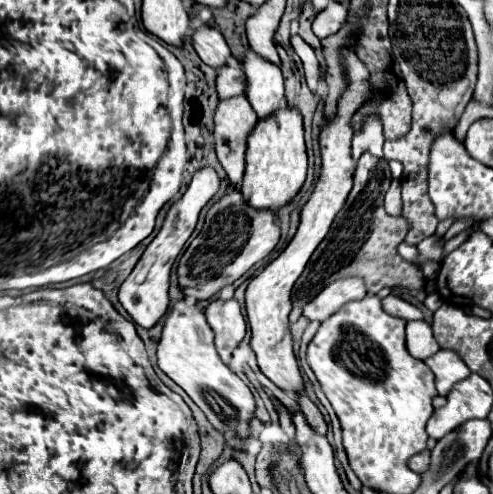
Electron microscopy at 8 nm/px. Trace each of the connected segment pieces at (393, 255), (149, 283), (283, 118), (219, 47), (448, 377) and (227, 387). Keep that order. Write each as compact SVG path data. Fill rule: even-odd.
M363 154L359 158L355 170L355 184L343 210L337 214L325 240L313 252L307 268L303 270L305 276L299 278L293 288L293 312L289 316L291 322L297 322L303 306L313 300L327 284L339 278L363 276L369 294L377 294L387 286L423 288L423 272L397 254L397 246L405 240L407 234L407 222L401 216L389 216L383 208L383 196L389 188L389 182L391 172L385 160L379 160L371 154Z
M203 166L201 170L197 170L193 174L189 186L187 186L187 192L181 196L181 200L171 204L159 234L151 240L151 244L145 248L141 260L137 262L137 266L133 268L129 278L123 282L123 286L119 290L119 302L131 314L133 322L137 322L139 326L153 328L155 322L167 312L167 306L169 306L167 292L169 292L169 274L171 274L171 268L173 268L173 264L175 264L183 244L193 234L201 208L215 196L217 190L219 190L219 176L217 176L217 172L213 168L209 168L209 166ZM143 270L147 272L145 282L143 282Z
M279 108L267 118L259 118L247 136L245 176L241 194L253 208L279 210L299 192L307 174L307 154L303 140L303 116L297 108Z
M201 26L191 34L193 48L197 56L211 68L221 68L231 58L231 50L227 48L227 42L223 40L221 32L213 26Z
M439 350L435 356L427 358L425 362L431 366L431 370L437 376L437 392L441 396L447 396L459 380L465 380L473 374L469 366L465 366L461 356L453 350Z
M179 300L165 318L163 334L157 346L159 368L179 384L193 402L205 412L207 420L217 430L233 430L237 436L247 438L249 418L255 408L249 386L219 358L215 348L215 334L205 318L205 308L195 300Z

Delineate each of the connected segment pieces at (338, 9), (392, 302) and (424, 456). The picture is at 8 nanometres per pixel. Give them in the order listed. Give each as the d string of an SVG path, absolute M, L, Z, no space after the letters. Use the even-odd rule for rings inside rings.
M329 2L323 12L319 12L313 20L313 32L317 38L327 38L343 28L347 22L347 10L339 2Z
M387 296L383 298L383 310L387 310L393 316L405 318L405 320L423 320L423 312L419 308L415 308L413 304L397 298L397 296Z
M429 450L415 454L408 462L409 468L418 474L422 474L427 470L427 464L429 464Z

